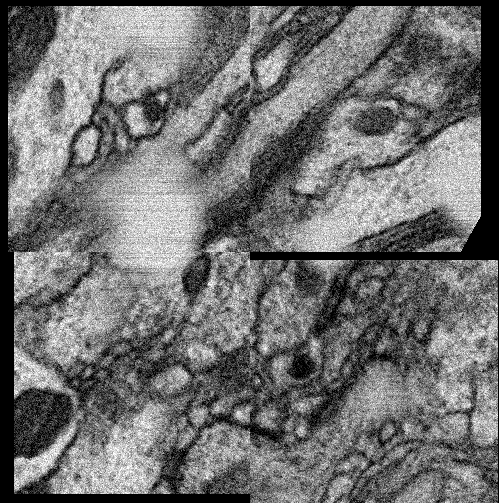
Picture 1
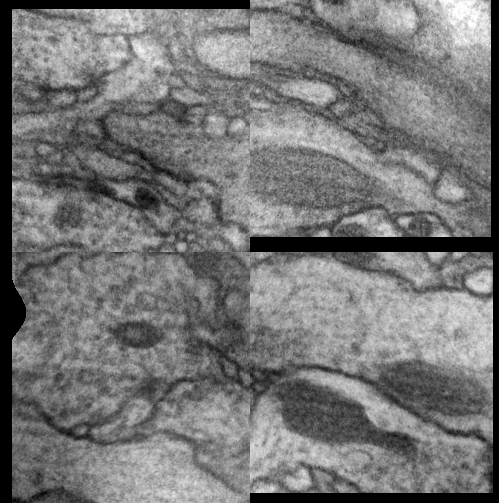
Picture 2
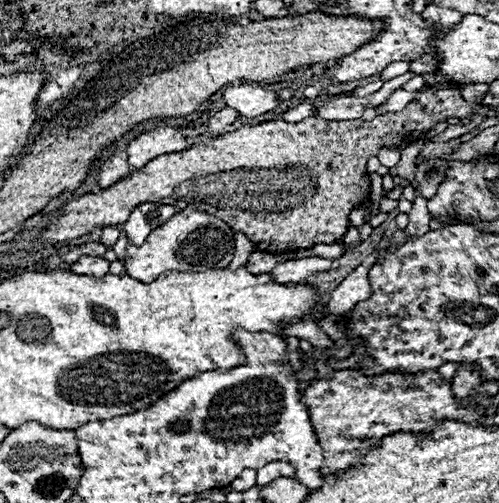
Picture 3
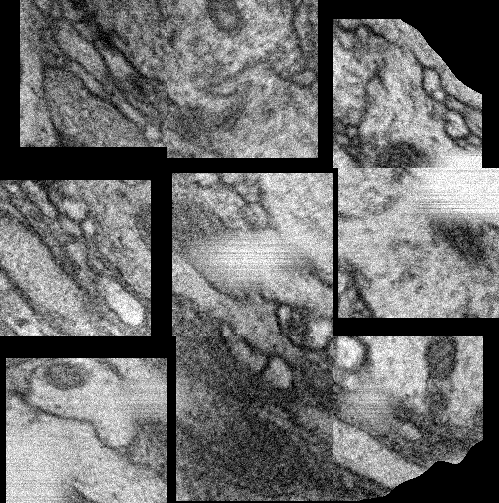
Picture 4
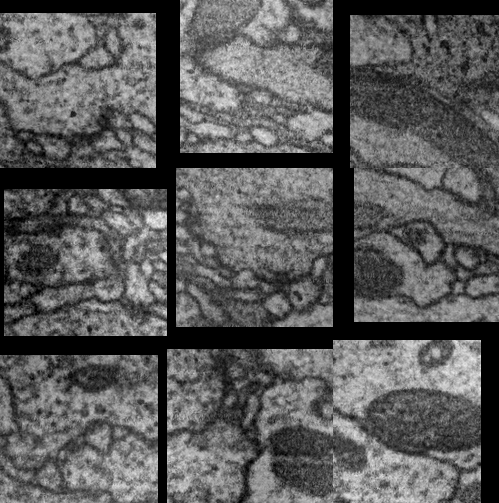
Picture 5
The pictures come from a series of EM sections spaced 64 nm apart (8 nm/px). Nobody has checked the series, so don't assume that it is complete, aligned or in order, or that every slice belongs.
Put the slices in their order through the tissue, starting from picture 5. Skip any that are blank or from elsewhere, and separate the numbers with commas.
5, 3, 1, 2, 4

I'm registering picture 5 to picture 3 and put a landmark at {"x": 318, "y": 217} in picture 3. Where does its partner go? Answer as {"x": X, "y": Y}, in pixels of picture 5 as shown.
{"x": 245, "y": 246}

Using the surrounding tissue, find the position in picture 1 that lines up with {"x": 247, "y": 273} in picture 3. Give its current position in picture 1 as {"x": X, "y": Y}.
{"x": 146, "y": 477}

